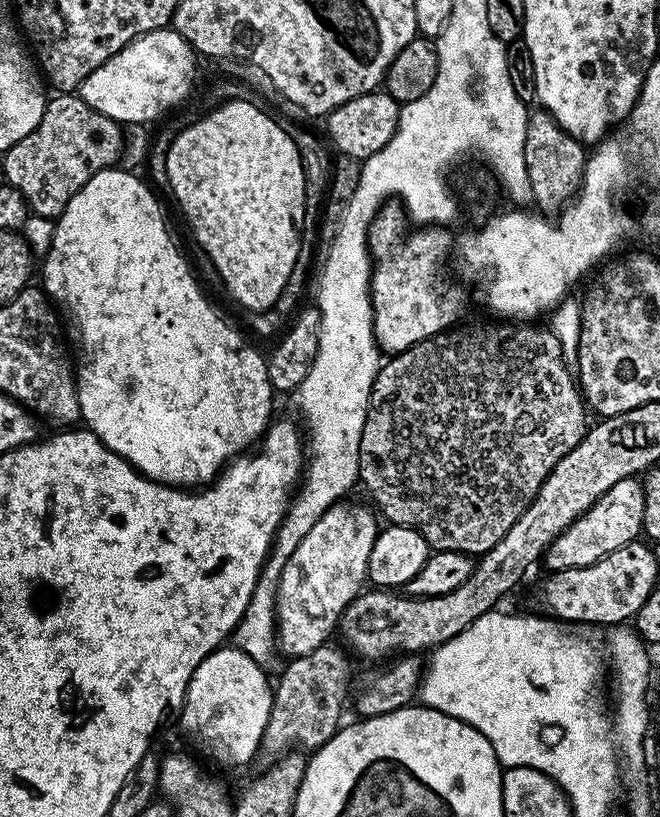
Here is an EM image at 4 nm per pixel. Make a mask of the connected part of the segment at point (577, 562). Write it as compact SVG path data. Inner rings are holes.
M635 476L626 478L622 482L617 482L615 486L610 486L582 518L575 520L570 527L562 530L558 538L549 546L547 552L542 557L542 564L548 572L557 572L567 568L581 568L590 566L606 554L614 554L622 546L626 546L631 540L637 539L641 535L644 527L644 485Z

